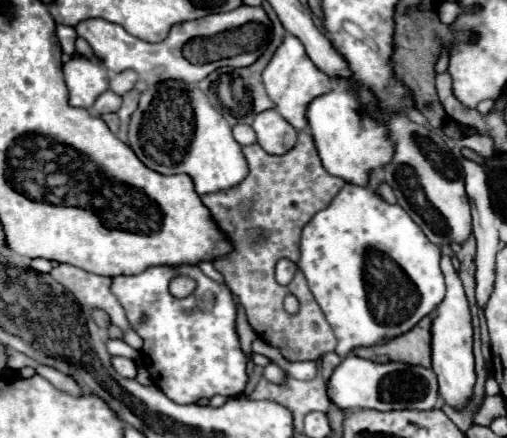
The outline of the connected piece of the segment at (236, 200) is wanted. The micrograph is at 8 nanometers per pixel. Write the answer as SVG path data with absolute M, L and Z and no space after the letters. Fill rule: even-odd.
M307 130L299 132L297 144L287 154L271 156L265 154L261 146L251 144L243 146L243 156L247 160L249 174L241 184L201 196L213 222L233 246L229 254L213 258L213 266L225 278L225 286L231 294L239 298L239 304L245 308L247 322L259 338L267 340L267 344L275 346L291 362L315 362L325 352L335 350L337 338L333 328L315 302L301 270L295 272L289 286L279 286L275 282L275 264L281 258L289 258L295 264L299 262L301 230L333 200L345 182L323 168ZM287 294L295 294L299 300L297 314L289 316L285 312L283 298Z

